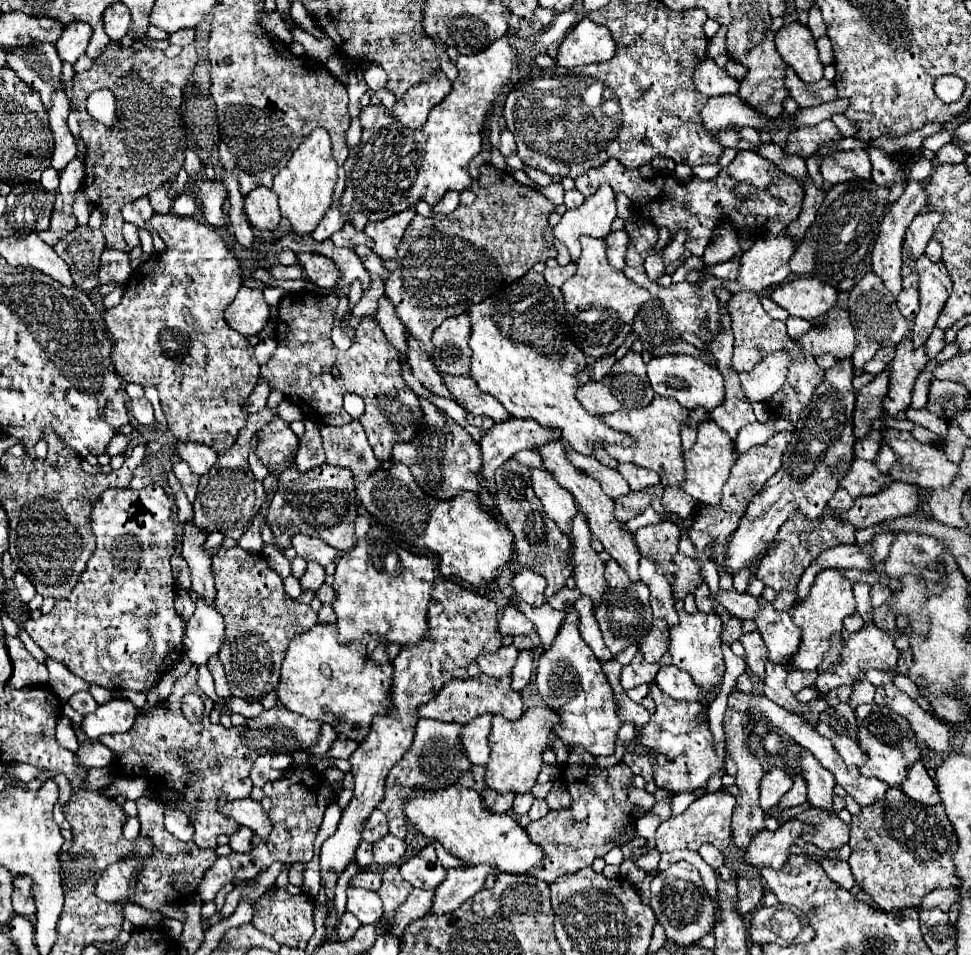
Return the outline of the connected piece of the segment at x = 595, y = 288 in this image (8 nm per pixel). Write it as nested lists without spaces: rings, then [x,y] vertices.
[[[581,237],[581,257],[575,261],[577,271],[561,285],[567,309],[569,337],[585,353],[585,357],[613,355],[633,329],[633,317],[640,306],[650,299],[649,292],[627,279],[621,271],[613,271],[605,257],[603,239]]]

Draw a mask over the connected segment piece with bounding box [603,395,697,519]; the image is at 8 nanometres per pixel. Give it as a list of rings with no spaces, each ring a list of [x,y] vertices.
[[[655,395],[653,401],[637,411],[615,411],[609,415],[603,415],[605,423],[609,423],[609,427],[631,435],[633,439],[637,439],[635,447],[621,447],[621,445],[609,445],[605,451],[617,459],[619,463],[633,463],[645,469],[651,469],[655,473],[659,473],[661,483],[665,483],[665,499],[661,499],[665,511],[671,511],[675,515],[679,515],[681,519],[687,519],[693,515],[693,509],[697,505],[697,501],[691,495],[685,495],[679,489],[679,483],[683,483],[683,457],[681,457],[681,435],[679,435],[679,427],[685,423],[687,425],[687,415],[689,411],[685,407],[681,407],[675,399],[671,397],[659,397]]]

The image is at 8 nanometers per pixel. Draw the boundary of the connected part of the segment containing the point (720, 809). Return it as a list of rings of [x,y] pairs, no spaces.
[[[715,791],[715,793],[707,793],[707,795],[699,797],[693,805],[687,807],[687,811],[683,811],[677,817],[671,817],[659,825],[657,837],[655,837],[657,849],[659,851],[675,851],[675,849],[697,851],[703,843],[711,843],[719,851],[727,849],[727,845],[731,843],[729,819],[731,819],[733,807],[735,807],[735,797],[725,791]]]

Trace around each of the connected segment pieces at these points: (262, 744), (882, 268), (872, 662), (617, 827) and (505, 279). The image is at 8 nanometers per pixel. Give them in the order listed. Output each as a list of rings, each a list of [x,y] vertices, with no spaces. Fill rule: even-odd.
[[[193,675],[177,679],[173,693],[169,695],[167,709],[157,705],[147,715],[137,717],[137,723],[131,731],[125,731],[121,735],[103,735],[99,741],[113,751],[113,763],[119,763],[117,767],[123,775],[141,775],[151,779],[157,791],[165,787],[177,791],[179,795],[185,795],[185,801],[195,813],[195,817],[191,819],[191,825],[195,829],[193,841],[199,849],[217,849],[217,837],[233,835],[233,831],[237,831],[239,827],[239,823],[233,823],[233,819],[219,815],[217,799],[221,795],[225,795],[227,799],[245,799],[245,791],[253,789],[249,771],[255,759],[261,753],[269,753],[271,749],[295,753],[313,745],[319,735],[321,723],[305,719],[277,705],[251,719],[251,727],[243,725],[225,729],[223,725],[213,725],[207,717],[207,711],[203,723],[193,725],[181,713],[181,699],[185,691],[197,691]]]
[[[911,181],[905,189],[905,193],[897,199],[897,203],[893,203],[889,209],[887,209],[887,215],[881,223],[881,235],[871,251],[871,257],[873,257],[873,271],[883,279],[885,287],[897,297],[901,293],[901,245],[903,245],[903,237],[905,237],[905,229],[909,227],[909,223],[913,221],[913,217],[919,213],[921,207],[925,207],[927,199],[925,199],[925,191],[923,191],[923,185],[925,181]]]
[[[867,621],[857,633],[851,635],[851,639],[847,641],[845,649],[841,651],[841,659],[839,663],[835,665],[835,669],[829,669],[825,673],[819,673],[817,681],[815,681],[815,687],[821,691],[821,693],[827,693],[829,689],[833,687],[841,687],[849,681],[853,681],[859,673],[867,671],[867,669],[878,669],[883,671],[893,671],[897,667],[897,659],[899,659],[899,651],[897,647],[893,645],[895,637],[883,629],[879,629],[873,621]]]
[[[573,747],[569,751],[567,763],[561,767],[561,779],[563,783],[567,783],[571,807],[549,811],[543,819],[533,821],[525,827],[531,841],[543,847],[541,867],[535,867],[527,875],[545,883],[553,883],[565,873],[591,867],[593,859],[605,857],[613,847],[621,847],[637,839],[637,805],[629,801],[629,787],[633,785],[633,777],[633,771],[623,761],[615,767],[599,769],[593,755],[589,755],[583,747]]]
[[[489,163],[479,167],[479,187],[481,191],[477,193],[477,199],[471,205],[459,205],[451,215],[415,215],[397,247],[397,257],[385,261],[389,271],[389,279],[385,281],[385,297],[395,305],[403,325],[425,345],[429,353],[433,353],[431,333],[441,325],[441,321],[465,313],[471,305],[487,299],[503,285],[525,275],[535,263],[557,257],[555,247],[547,245],[543,239],[549,227],[547,217],[555,205],[541,191],[517,183],[507,171]]]

